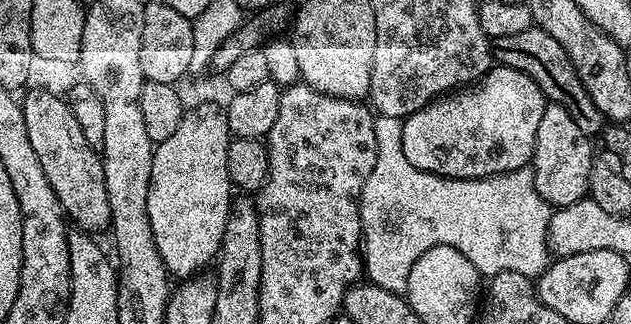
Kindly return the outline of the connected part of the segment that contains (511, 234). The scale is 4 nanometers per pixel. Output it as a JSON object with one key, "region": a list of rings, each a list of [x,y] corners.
{"region":[[[376,116],[375,138],[377,139],[377,163],[373,163],[373,171],[369,171],[369,179],[365,179],[365,187],[358,199],[359,222],[361,223],[361,256],[365,277],[370,284],[380,285],[381,288],[390,293],[406,294],[409,271],[413,271],[413,263],[417,263],[417,259],[421,259],[421,255],[425,255],[425,251],[429,251],[438,245],[448,245],[457,251],[461,251],[461,255],[465,255],[465,259],[472,261],[479,268],[480,274],[487,279],[494,277],[497,273],[520,273],[521,275],[535,279],[538,278],[540,273],[547,270],[549,264],[547,228],[551,222],[552,210],[549,208],[547,201],[541,199],[541,195],[537,195],[534,169],[524,167],[522,169],[514,169],[508,173],[497,173],[494,177],[473,177],[470,179],[438,177],[436,173],[426,173],[417,167],[413,167],[413,163],[409,163],[405,159],[405,151],[403,150],[403,121],[400,118]]]}

